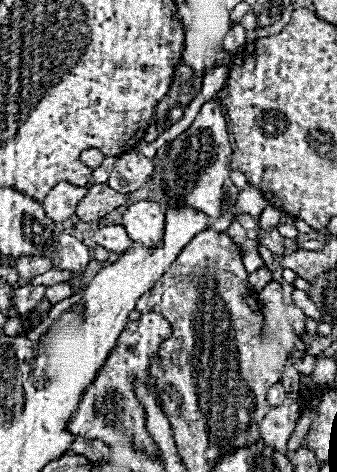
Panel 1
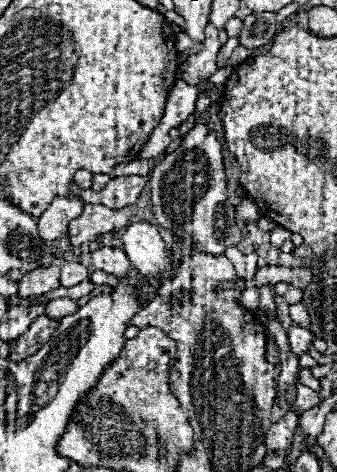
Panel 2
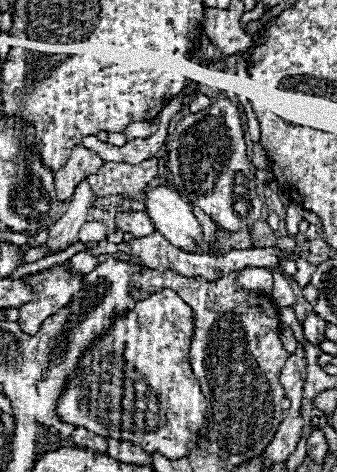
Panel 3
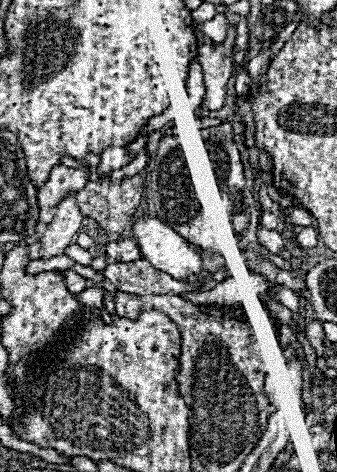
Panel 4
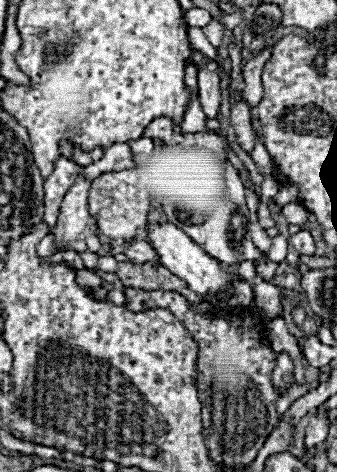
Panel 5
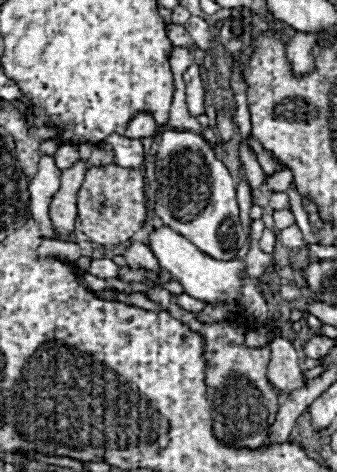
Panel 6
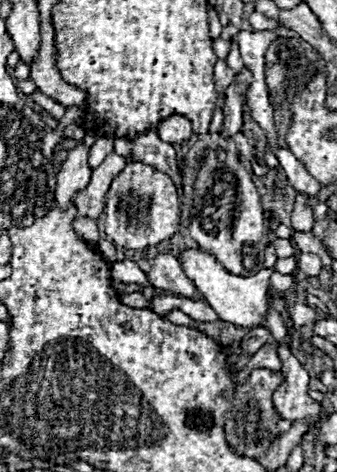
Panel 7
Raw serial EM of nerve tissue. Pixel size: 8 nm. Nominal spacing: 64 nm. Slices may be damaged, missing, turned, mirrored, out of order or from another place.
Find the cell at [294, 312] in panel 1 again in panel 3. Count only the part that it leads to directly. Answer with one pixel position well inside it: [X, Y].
[313, 327]

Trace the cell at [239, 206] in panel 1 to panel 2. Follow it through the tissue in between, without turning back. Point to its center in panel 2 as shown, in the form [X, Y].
[248, 212]

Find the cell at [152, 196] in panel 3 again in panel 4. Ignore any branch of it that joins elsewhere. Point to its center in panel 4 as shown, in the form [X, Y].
[165, 249]

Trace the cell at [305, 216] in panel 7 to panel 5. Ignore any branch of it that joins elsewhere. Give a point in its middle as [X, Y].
[295, 214]

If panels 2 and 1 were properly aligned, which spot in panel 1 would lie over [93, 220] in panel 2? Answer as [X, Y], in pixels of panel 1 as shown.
[99, 199]

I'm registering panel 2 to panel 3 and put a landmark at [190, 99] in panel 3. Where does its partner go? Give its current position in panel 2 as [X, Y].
[170, 137]

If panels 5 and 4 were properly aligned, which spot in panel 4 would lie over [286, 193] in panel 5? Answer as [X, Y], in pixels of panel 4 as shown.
[290, 192]

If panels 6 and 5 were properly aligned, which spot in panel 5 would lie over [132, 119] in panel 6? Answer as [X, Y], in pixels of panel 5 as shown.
[148, 119]

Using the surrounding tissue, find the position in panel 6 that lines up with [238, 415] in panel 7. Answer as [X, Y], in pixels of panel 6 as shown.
[232, 399]

